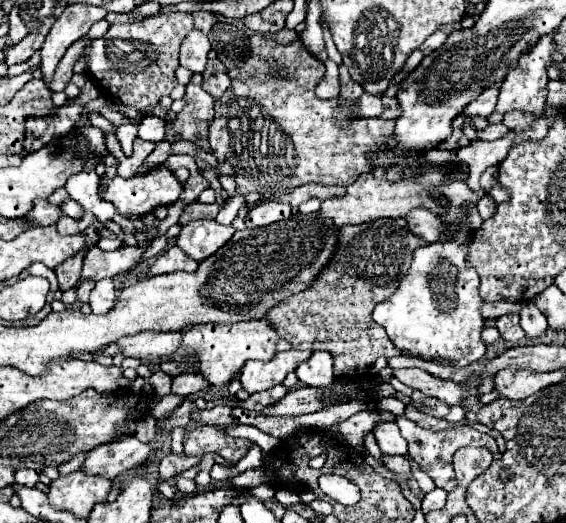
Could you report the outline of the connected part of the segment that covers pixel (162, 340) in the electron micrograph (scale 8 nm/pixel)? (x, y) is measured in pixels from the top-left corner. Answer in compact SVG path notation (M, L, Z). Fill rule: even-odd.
M139 332L137 336L125 336L115 342L125 358L139 358L143 362L161 362L177 352L181 344L181 332Z

